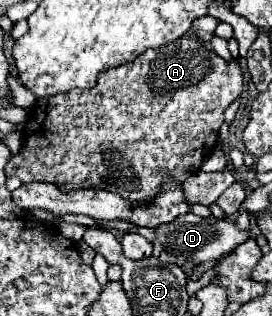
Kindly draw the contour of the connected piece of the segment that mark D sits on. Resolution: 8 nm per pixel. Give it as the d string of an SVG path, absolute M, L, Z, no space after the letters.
M187 213L181 219L175 219L173 223L155 227L155 235L157 239L153 241L153 257L161 259L161 263L183 265L185 261L191 261L191 259L195 263L203 263L203 261L219 259L221 255L231 253L237 245L241 245L249 237L249 231L239 231L227 219L215 219L215 217L203 219L199 215Z

